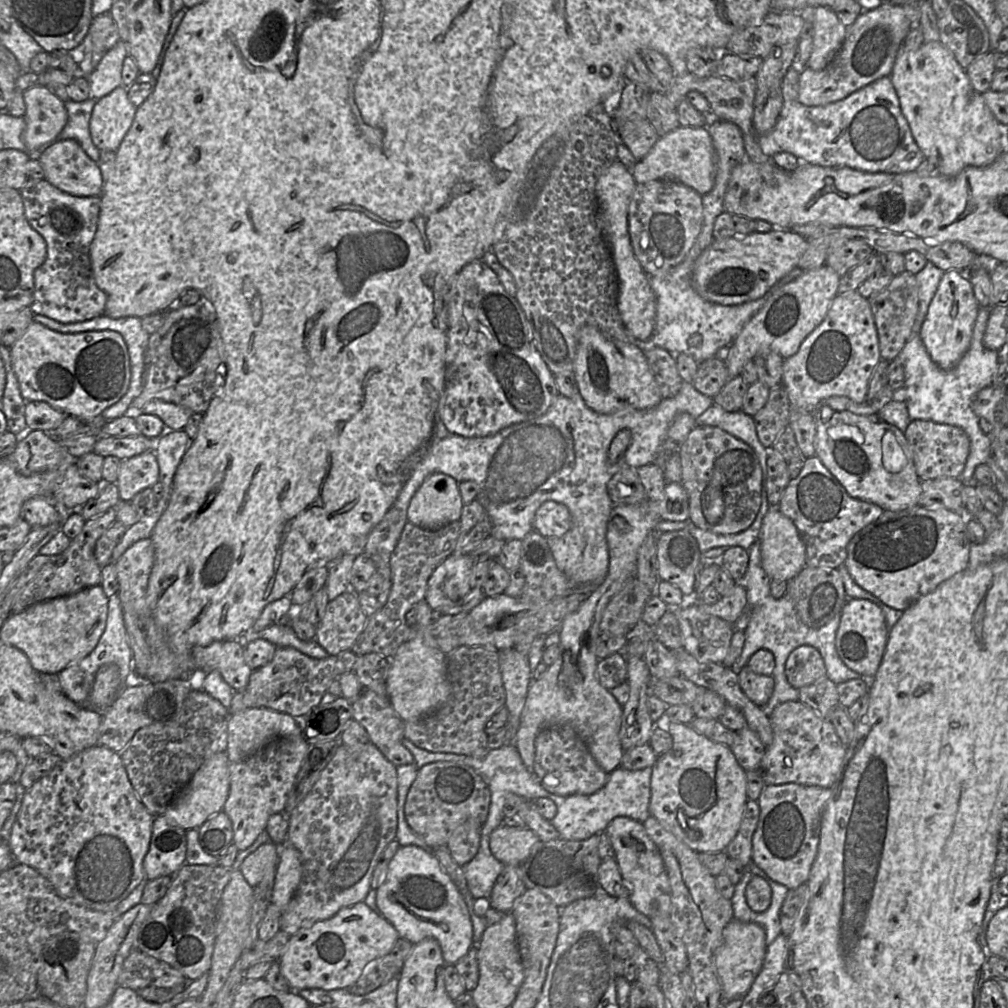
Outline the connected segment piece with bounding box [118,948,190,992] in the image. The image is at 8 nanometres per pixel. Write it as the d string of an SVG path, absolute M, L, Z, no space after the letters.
M134 949L124 962L118 983L137 991L141 988L170 988L190 982L181 972L167 963Z

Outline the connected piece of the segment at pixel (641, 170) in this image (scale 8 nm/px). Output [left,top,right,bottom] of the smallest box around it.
[631,126,716,196]

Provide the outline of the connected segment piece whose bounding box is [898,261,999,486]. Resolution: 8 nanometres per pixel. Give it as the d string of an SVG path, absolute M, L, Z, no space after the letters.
M928 261L925 267L915 275L919 288L919 311L911 337L898 355L898 358L903 364L905 371L905 403L911 421L926 420L939 424L948 424L962 429L970 440L970 452L959 479L964 485L976 486L974 479L976 467L980 464L988 463L989 458L992 457L990 437L980 428L980 419L972 410L973 399L982 389L992 385L998 371L998 351L987 349L983 343L992 306L980 307L974 325L970 347L958 364L949 370L939 368L930 358L920 337L920 331L929 305L936 294L944 273L943 270Z

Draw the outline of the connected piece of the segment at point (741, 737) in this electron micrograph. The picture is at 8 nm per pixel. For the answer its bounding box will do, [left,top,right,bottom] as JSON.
[730,726,766,772]

